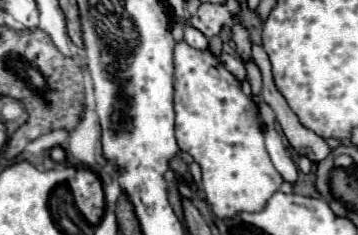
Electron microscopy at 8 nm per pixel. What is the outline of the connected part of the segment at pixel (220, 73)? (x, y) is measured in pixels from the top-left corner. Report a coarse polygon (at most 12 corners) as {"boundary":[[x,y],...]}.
{"boundary":[[175,45],[175,137],[217,219],[283,179],[257,103],[211,51]]}

